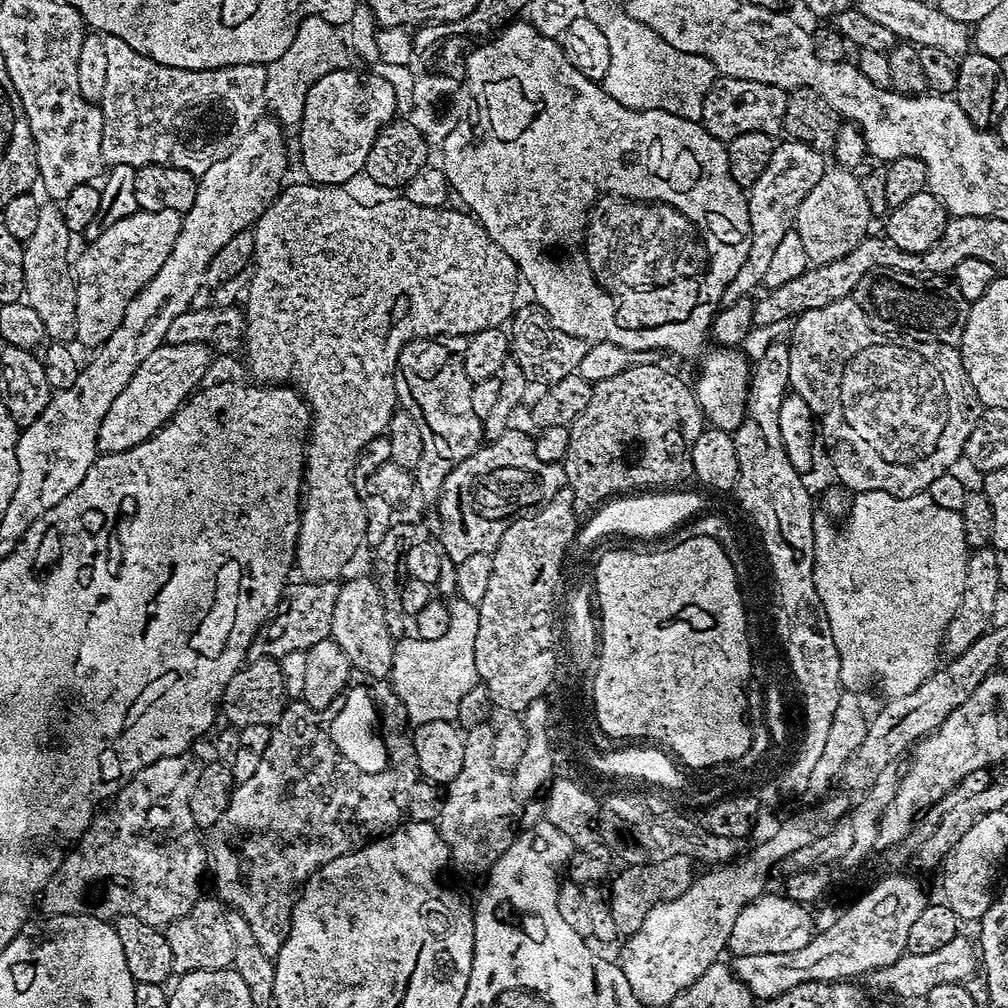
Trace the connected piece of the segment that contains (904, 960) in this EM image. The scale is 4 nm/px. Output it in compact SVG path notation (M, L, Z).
M957 934L956 937L946 942L941 950L936 950L930 955L910 955L907 952L900 956L898 962L888 967L879 968L869 973L867 980L872 989L880 992L890 992L904 1000L922 1000L937 986L948 984L966 984L977 972L980 958L975 943L972 943Z

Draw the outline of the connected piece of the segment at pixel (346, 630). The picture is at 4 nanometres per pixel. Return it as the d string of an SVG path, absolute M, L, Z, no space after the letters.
M371 575L345 579L340 584L338 602L334 602L334 622L330 639L346 654L349 665L362 671L373 681L391 677L394 658L394 638L386 630L384 599Z

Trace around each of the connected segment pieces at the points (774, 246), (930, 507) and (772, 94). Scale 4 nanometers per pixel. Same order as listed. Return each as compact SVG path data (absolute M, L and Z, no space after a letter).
M784 138L777 143L774 154L770 154L766 170L762 170L762 174L758 174L758 182L754 182L752 187L747 189L748 213L752 227L750 250L746 254L746 262L742 262L738 274L734 274L730 286L726 286L720 299L721 305L738 302L738 298L755 293L755 288L759 289L763 285L766 270L774 259L774 253L778 251L778 245L788 232L793 231L798 206L802 206L806 194L810 194L810 190L814 190L814 186L818 186L824 176L824 160L825 153L797 140Z
M857 492L851 497L844 522L844 529L836 536L836 528L832 525L835 523L827 515L820 514L815 517L816 569L814 570L814 582L818 590L818 598L822 598L826 618L830 622L830 630L834 634L834 646L838 646L840 682L845 689L861 690L860 688L870 687L873 680L877 690L884 695L885 701L902 698L905 694L911 694L912 691L918 690L918 686L922 686L922 682L926 682L926 678L930 678L930 674L936 671L938 667L936 655L938 657L941 655L944 631L954 610L958 610L958 602L962 598L962 590L966 582L966 570L970 555L966 535L963 533L963 518L961 513L954 510L942 510L942 506L938 506L938 502L934 502L926 494L898 498L885 492Z
M720 76L712 81L702 106L704 129L718 141L727 142L738 134L750 132L779 133L784 126L788 92L766 82L754 82L750 78Z

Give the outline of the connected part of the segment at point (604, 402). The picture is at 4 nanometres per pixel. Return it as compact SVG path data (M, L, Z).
M659 362L632 363L626 370L605 377L605 380L597 379L593 383L590 406L586 406L586 410L572 421L568 429L570 446L566 446L562 461L567 487L574 494L576 511L580 514L584 514L587 508L595 509L633 490L683 485L680 483L692 476L694 442L698 442L698 434L702 434L706 427L706 417L700 409L700 399L696 397L693 385L675 376L670 369L663 368Z

